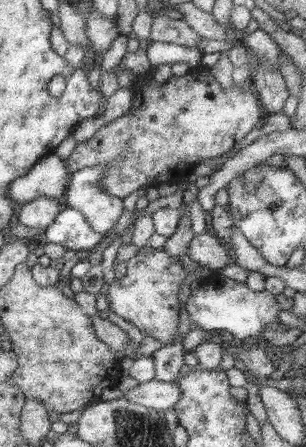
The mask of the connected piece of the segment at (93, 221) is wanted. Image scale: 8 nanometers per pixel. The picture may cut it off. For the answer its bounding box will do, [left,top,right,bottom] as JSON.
[64,150,130,234]

